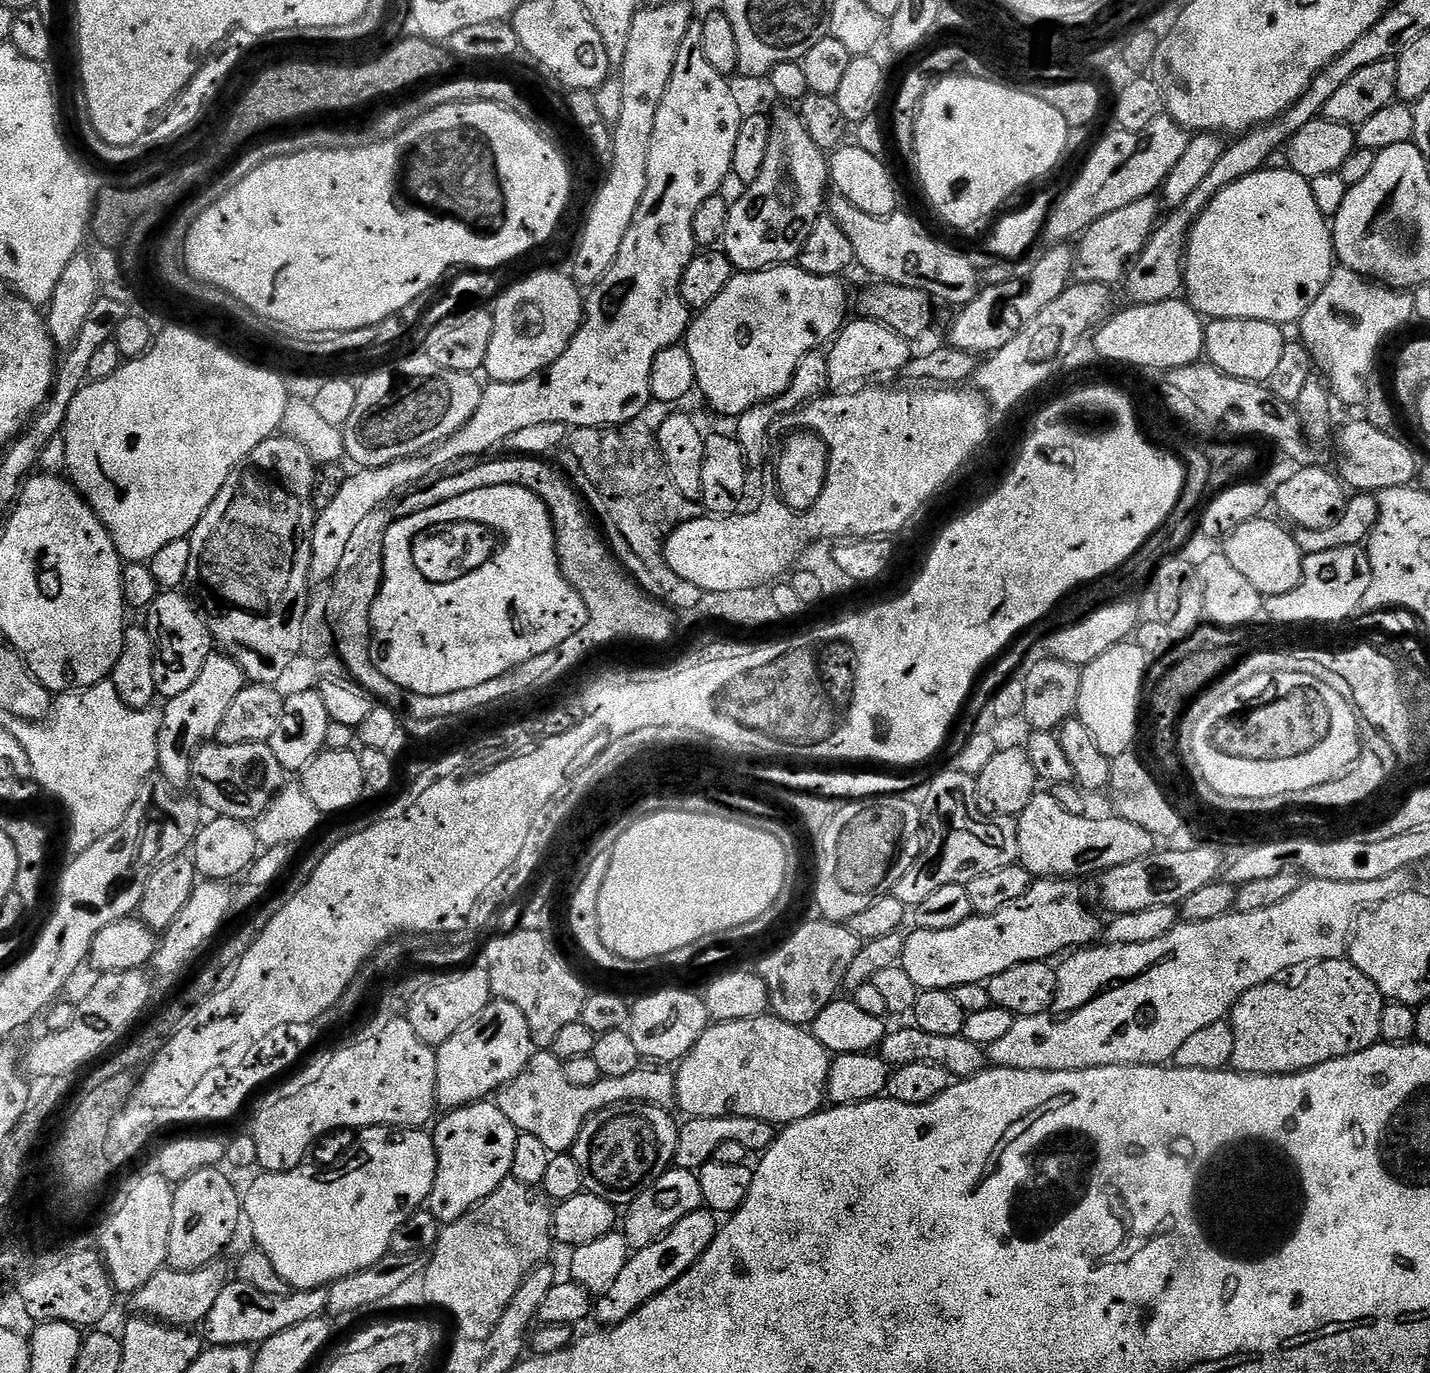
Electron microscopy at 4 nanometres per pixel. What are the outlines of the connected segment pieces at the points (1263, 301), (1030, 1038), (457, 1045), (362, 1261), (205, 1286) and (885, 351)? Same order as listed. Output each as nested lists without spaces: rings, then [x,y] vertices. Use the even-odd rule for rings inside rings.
[[[1265,167],[1246,178],[1238,178],[1238,182],[1226,186],[1226,190],[1222,190],[1208,203],[1204,213],[1192,225],[1192,233],[1188,236],[1188,251],[1184,254],[1183,291],[1186,293],[1188,303],[1204,318],[1212,320],[1261,320],[1271,324],[1289,326],[1288,324],[1295,325],[1306,314],[1306,310],[1310,310],[1314,298],[1318,298],[1318,294],[1322,294],[1322,290],[1328,279],[1332,277],[1333,271],[1334,249],[1330,220],[1329,217],[1322,214],[1322,210],[1318,210],[1317,204],[1314,203],[1309,177],[1300,176],[1291,168],[1272,170]]]
[[[1405,870],[1398,874],[1390,874],[1390,878],[1378,878],[1374,882],[1326,882],[1325,880],[1305,879],[1286,898],[1286,902],[1278,902],[1278,906],[1269,906],[1267,910],[1254,910],[1253,912],[1231,911],[1222,918],[1214,918],[1214,922],[1187,922],[1177,923],[1170,934],[1162,938],[1154,938],[1154,942],[1138,942],[1138,946],[1126,946],[1125,944],[1113,944],[1096,948],[1088,946],[1083,950],[1076,950],[1067,958],[1061,959],[1056,968],[1058,978],[1058,990],[1051,1008],[1042,1014],[1033,1016],[1022,1016],[1014,1022],[1014,1027],[1007,1034],[993,1044],[987,1045],[986,1056],[989,1061],[997,1068],[1013,1068],[1014,1070],[1042,1070],[1043,1072],[1069,1072],[1070,1070],[1086,1070],[1087,1068],[1101,1068],[1102,1066],[1122,1066],[1123,1064],[1155,1064],[1157,1066],[1167,1065],[1175,1061],[1178,1049],[1186,1038],[1192,1037],[1198,1030],[1212,1025],[1214,1022],[1225,1019],[1231,1010],[1246,994],[1246,990],[1254,990],[1254,986],[1271,984],[1283,972],[1288,972],[1291,968],[1303,969],[1322,960],[1338,960],[1347,953],[1350,937],[1354,931],[1354,921],[1357,919],[1361,910],[1367,910],[1375,905],[1386,902],[1394,898],[1400,892],[1409,891],[1413,887],[1411,871]]]
[[[493,999],[478,1018],[435,1049],[437,1105],[451,1110],[487,1101],[505,1088],[532,1061],[537,1051],[526,1014],[522,1014],[514,1002]]]
[[[407,1128],[404,1132],[364,1132],[364,1136],[360,1136],[360,1148],[356,1148],[356,1156],[348,1156],[348,1164],[340,1164],[336,1172],[292,1172],[292,1176],[277,1176],[275,1172],[261,1171],[260,1177],[249,1186],[248,1193],[246,1191],[243,1193],[242,1212],[246,1217],[247,1227],[248,1224],[252,1227],[252,1236],[256,1239],[253,1240],[255,1247],[262,1249],[266,1258],[274,1262],[274,1270],[278,1270],[278,1274],[288,1283],[289,1289],[323,1288],[335,1284],[343,1276],[353,1276],[355,1272],[373,1268],[389,1255],[394,1230],[398,1230],[398,1226],[402,1226],[406,1218],[410,1218],[427,1205],[437,1170],[436,1147],[427,1131]]]
[[[213,1262],[204,1268],[195,1268],[189,1272],[179,1272],[177,1268],[169,1268],[167,1266],[161,1268],[158,1274],[154,1274],[154,1278],[150,1278],[150,1282],[146,1282],[146,1286],[142,1286],[131,1297],[132,1304],[136,1307],[135,1311],[173,1326],[199,1325],[210,1314],[210,1306],[214,1306],[214,1301],[218,1299],[218,1294],[222,1294],[222,1290],[230,1283],[230,1272],[228,1276],[227,1270],[222,1265],[223,1263]]]
[[[867,318],[849,319],[826,352],[830,370],[828,383],[833,389],[844,390],[861,382],[871,381],[868,380],[871,376],[884,376],[887,372],[899,373],[914,355],[913,349],[908,348],[911,348],[909,341],[903,340],[885,324]]]

